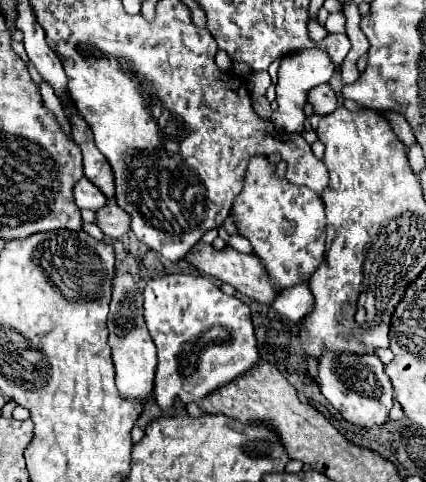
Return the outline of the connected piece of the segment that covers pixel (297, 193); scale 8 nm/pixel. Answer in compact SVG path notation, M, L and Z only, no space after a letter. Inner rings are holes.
M253 156L253 160L249 160L243 190L233 200L231 216L233 216L233 222L239 230L239 234L251 242L253 254L263 262L273 288L285 290L285 288L297 286L301 282L307 282L325 256L325 214L323 214L325 208L323 208L323 200L317 192L313 192L305 186L295 186L295 184L287 182L285 178L275 174L275 168L277 168L277 164L271 162L267 156Z

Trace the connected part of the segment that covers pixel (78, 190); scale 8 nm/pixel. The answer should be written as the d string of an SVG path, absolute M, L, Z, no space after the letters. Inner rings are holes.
M81 178L73 186L73 198L79 208L89 208L93 212L97 212L97 208L101 208L101 204L107 202L107 198L101 196L101 190L95 184L91 184L87 178Z

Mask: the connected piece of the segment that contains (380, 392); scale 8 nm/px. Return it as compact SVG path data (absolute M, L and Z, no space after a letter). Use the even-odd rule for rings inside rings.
M337 356L337 360L319 360L319 388L329 404L339 410L343 420L363 430L383 426L395 400L395 390L377 356Z

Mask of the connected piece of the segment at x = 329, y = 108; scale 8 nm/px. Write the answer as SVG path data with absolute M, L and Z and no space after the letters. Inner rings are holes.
M321 84L309 90L307 102L313 106L313 112L319 116L327 116L337 108L337 96L329 84Z

